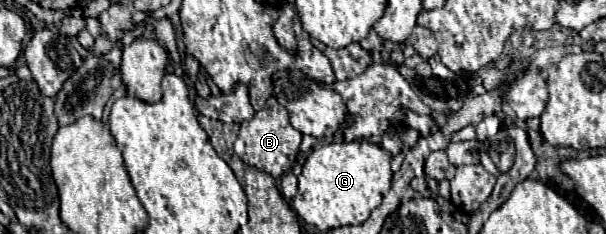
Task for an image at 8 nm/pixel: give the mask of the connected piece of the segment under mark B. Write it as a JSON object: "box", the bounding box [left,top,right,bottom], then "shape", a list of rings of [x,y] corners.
{"box":[234,97,302,179],"shape":[[[270,97],[250,121],[240,123],[240,131],[234,143],[234,153],[248,165],[254,165],[260,171],[270,173],[274,179],[282,177],[284,173],[292,171],[298,155],[298,145],[300,145],[302,133],[292,129],[288,121],[288,111],[276,101],[276,97]]]}

